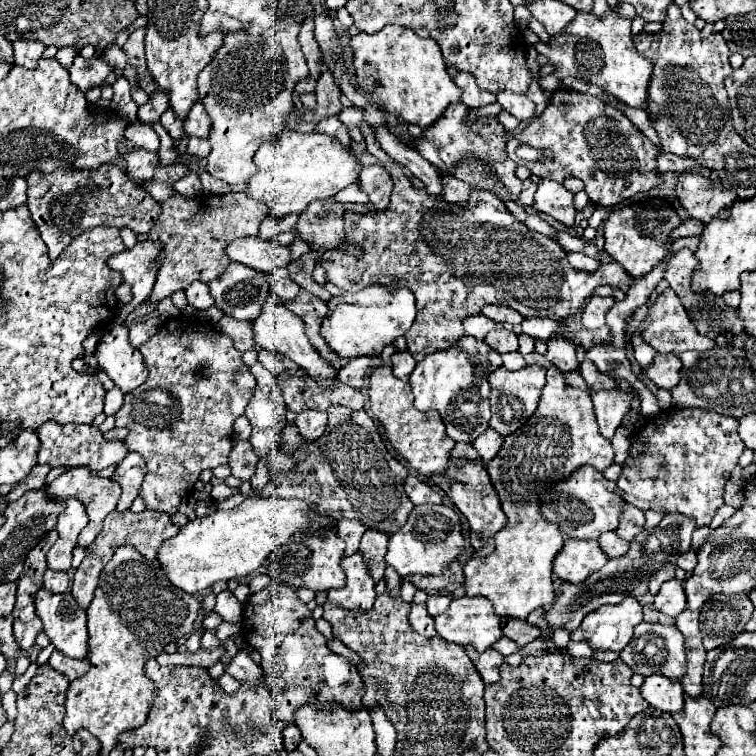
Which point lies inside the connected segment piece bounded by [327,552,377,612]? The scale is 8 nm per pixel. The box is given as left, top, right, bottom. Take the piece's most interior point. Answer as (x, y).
(359, 593)

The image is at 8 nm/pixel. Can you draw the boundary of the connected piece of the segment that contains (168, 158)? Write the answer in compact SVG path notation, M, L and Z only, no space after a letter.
M160 121L153 123L152 128L157 132L160 138L160 148L158 151L160 162L164 165L175 163L177 157L176 149L173 144L173 138L167 130L161 125Z

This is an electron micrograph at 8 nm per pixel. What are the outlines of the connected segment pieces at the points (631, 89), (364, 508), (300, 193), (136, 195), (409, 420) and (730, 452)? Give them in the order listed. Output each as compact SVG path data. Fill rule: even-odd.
M609 10L603 16L595 16L593 12L579 12L561 34L553 36L547 44L539 40L535 48L557 68L551 76L541 78L541 86L545 90L553 92L563 78L573 76L603 86L607 92L619 96L627 106L647 110L647 84L651 80L653 66L651 60L643 58L633 46L631 20L621 18L615 10Z
M331 406L327 414L329 424L325 434L309 444L301 440L295 424L285 426L285 452L293 456L293 450L299 448L307 454L307 460L297 462L297 472L291 476L273 474L263 496L301 498L311 504L315 512L323 512L323 516L335 520L359 520L367 528L387 532L389 536L395 534L413 510L413 504L403 490L403 480L409 476L407 468L389 454L377 424L365 414L365 410L355 412L345 406Z
M283 130L281 138L263 144L257 150L253 160L255 160L255 166L259 168L259 172L249 180L247 196L265 202L271 208L271 216L275 216L275 218L283 218L287 214L301 214L311 202L327 200L327 198L335 196L339 190L343 190L345 186L357 182L357 174L359 174L359 160L355 158L353 150L343 148L343 144L339 144L339 140L335 140L333 136L321 134L321 132L301 134L295 130Z
M61 168L59 172L27 176L27 206L35 220L43 242L49 248L51 260L59 256L75 236L95 226L131 228L137 234L147 234L159 216L159 204L139 188L121 168L99 168L99 172L75 172L75 168Z
M381 366L375 368L369 374L369 406L373 418L379 420L379 424L385 430L387 440L391 446L409 462L413 470L417 470L423 476L431 474L443 474L449 462L449 452L455 446L455 440L451 440L445 432L445 424L439 416L439 412L419 412L413 406L413 392L411 384L401 382L393 376L391 368Z
M671 408L655 414L653 418L645 418L643 428L633 432L629 456L623 464L623 472L617 480L617 488L625 502L637 506L643 512L657 510L663 514L667 512L683 514L683 516L691 516L697 528L709 526L715 512L725 504L723 488L731 476L731 470L737 466L737 460L743 454L743 450L745 444L737 434L737 418L701 410L701 408L677 408L677 410Z

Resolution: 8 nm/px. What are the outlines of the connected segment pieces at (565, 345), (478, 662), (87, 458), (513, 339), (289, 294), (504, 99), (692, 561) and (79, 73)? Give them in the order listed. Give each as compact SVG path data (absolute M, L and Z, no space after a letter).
M555 336L547 342L549 350L545 354L545 358L559 368L561 374L567 374L567 372L575 372L579 370L579 360L575 356L575 346L567 340L567 338L561 338L561 336Z
M467 646L465 650L467 650L467 656L471 658L471 662L475 664L477 672L481 674L483 682L485 684L495 684L499 680L499 668L503 664L503 656L493 648L487 648L481 654L475 652L471 646Z
M45 422L39 430L37 436L41 440L41 450L39 450L39 464L49 464L49 466L69 466L69 468L77 468L77 466L85 466L91 468L93 474L97 474L99 470L111 466L111 464L119 464L125 456L127 456L127 448L123 442L113 440L107 442L103 438L103 434L91 426L91 424L57 424L57 422Z
M491 330L485 336L485 344L489 344L493 350L497 350L499 354L507 354L507 352L515 352L519 348L517 344L517 334L513 330Z
M281 268L279 272L273 272L271 274L271 278L269 278L269 282L271 282L271 286L275 288L275 292L283 298L283 300L287 300L287 302L293 302L295 300L295 296L299 294L299 286L289 278L289 270L285 268Z
M499 92L497 102L503 106L503 110L507 110L519 120L529 120L535 114L535 104L527 96L519 96L513 92Z
M687 550L685 554L681 554L677 558L677 566L683 568L685 572L691 572L697 566L697 552L695 550Z
M77 56L73 66L69 68L69 76L71 82L81 90L87 92L91 88L97 88L105 82L105 78L111 74L111 66L101 58L101 56L93 56L89 60Z

